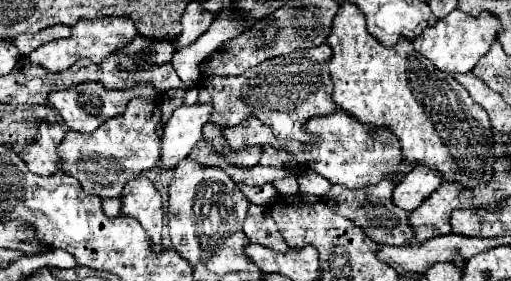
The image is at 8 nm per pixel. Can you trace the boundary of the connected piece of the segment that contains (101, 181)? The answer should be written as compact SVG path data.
M137 97L127 105L125 115L105 121L93 133L75 133L67 131L67 137L59 145L59 155L63 159L61 167L65 173L73 175L85 193L107 197L121 197L121 191L129 179L135 179L143 171L149 171L157 165L161 139L157 127L161 125L161 97Z

